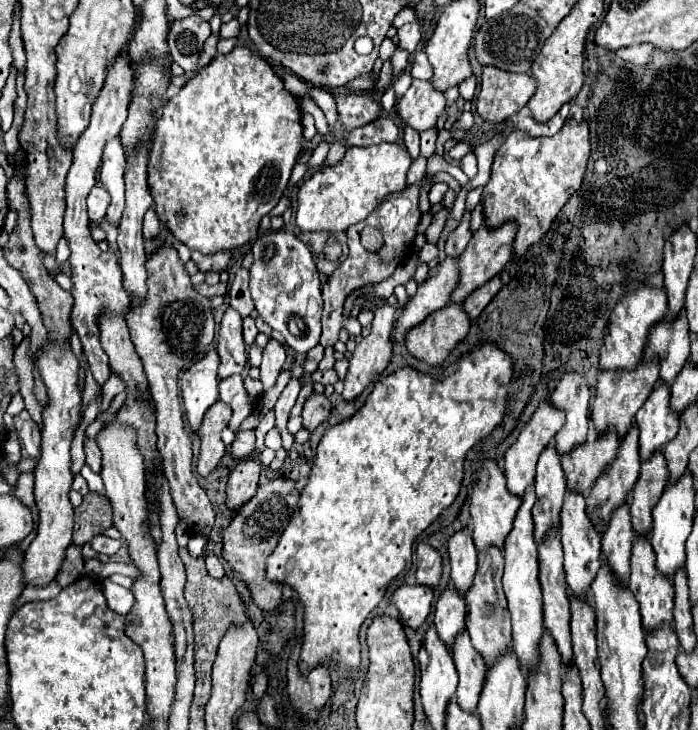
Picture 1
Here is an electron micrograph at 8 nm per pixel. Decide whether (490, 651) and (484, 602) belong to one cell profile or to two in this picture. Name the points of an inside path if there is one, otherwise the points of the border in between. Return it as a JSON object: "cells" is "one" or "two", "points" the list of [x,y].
{"cells":"one","points":[[495,626]]}

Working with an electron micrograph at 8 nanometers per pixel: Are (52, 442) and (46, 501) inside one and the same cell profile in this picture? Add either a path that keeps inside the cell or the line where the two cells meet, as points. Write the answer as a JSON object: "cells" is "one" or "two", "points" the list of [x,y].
{"cells":"one","points":[[48,451],[52,492]]}

